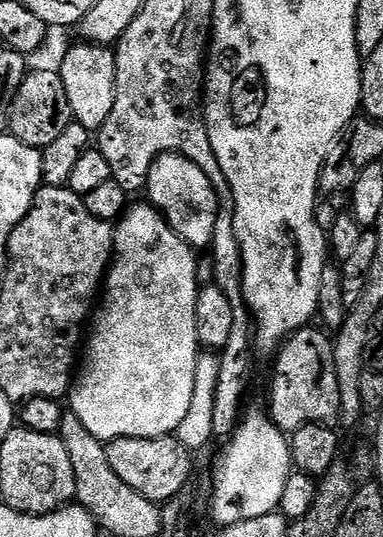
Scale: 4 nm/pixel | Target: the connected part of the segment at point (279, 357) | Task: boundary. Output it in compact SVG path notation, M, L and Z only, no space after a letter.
M311 329L296 330L273 358L275 371L271 374L269 413L275 427L284 432L294 432L305 425L331 426L340 421L341 392L335 371L335 348L322 329Z

